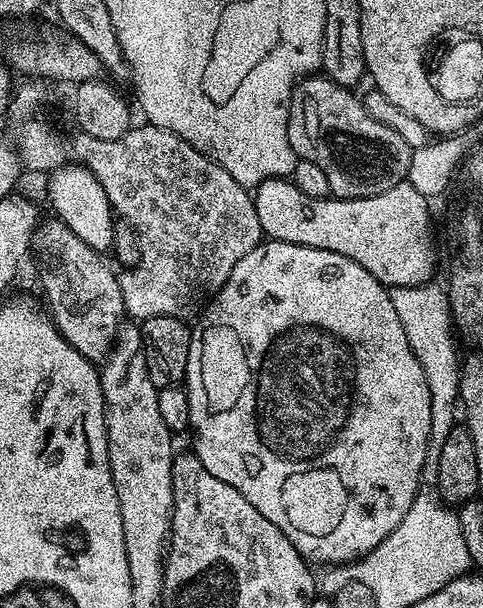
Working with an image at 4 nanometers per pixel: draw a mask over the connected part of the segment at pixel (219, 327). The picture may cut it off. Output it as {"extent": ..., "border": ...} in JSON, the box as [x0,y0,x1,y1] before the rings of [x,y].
{"extent":[184,239,432,565],"border":[[[267,239],[232,266],[228,282],[214,293],[197,320],[198,325],[193,325],[190,334],[184,387],[190,407],[190,428],[194,432],[192,448],[204,470],[220,478],[220,482],[228,482],[232,490],[244,494],[244,498],[248,498],[248,502],[252,502],[252,506],[256,506],[272,526],[279,528],[288,542],[296,546],[302,559],[311,565],[349,565],[380,546],[380,542],[400,526],[400,518],[408,514],[408,506],[412,506],[423,483],[422,467],[426,461],[432,422],[428,378],[424,378],[424,369],[420,362],[416,362],[412,346],[408,346],[404,326],[396,315],[396,306],[392,306],[390,288],[372,278],[372,274],[368,274],[364,266],[352,262],[352,258],[344,258],[344,254]]]}

